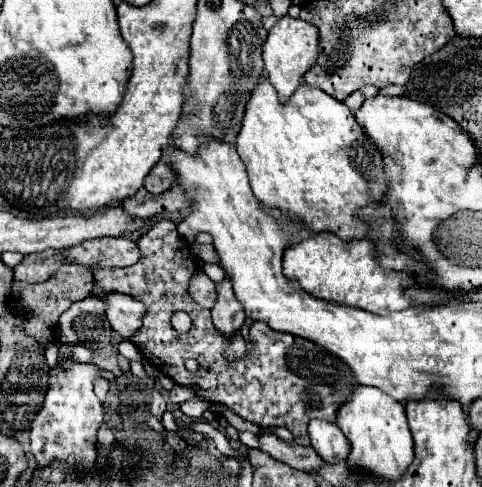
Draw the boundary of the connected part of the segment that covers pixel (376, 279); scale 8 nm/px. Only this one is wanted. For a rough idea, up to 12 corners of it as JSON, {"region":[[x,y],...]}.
{"region":[[316,234],[284,252],[314,298],[378,316],[408,308],[406,276],[368,240]]}

